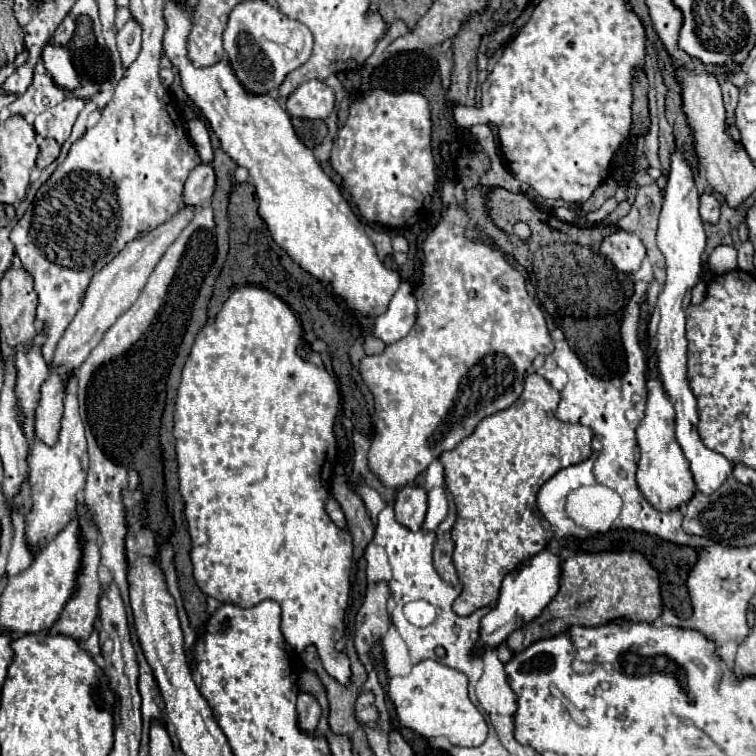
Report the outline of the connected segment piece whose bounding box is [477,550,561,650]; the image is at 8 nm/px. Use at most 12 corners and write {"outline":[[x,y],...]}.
{"outline":[[541,550],[501,586],[477,644],[497,648],[557,594],[561,558]]}

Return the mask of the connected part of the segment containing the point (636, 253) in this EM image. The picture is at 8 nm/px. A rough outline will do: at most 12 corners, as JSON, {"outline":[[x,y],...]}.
{"outline":[[619,230],[603,240],[617,270],[633,274],[645,246],[633,232]]}

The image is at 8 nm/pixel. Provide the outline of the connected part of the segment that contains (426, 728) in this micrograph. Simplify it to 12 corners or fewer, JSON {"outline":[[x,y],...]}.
{"outline":[[437,660],[389,680],[399,722],[481,746],[467,676]]}

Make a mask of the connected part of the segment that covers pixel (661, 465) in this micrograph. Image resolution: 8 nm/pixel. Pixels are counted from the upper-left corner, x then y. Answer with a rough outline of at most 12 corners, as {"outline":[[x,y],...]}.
{"outline":[[657,370],[637,428],[637,486],[659,512],[695,494]]}

